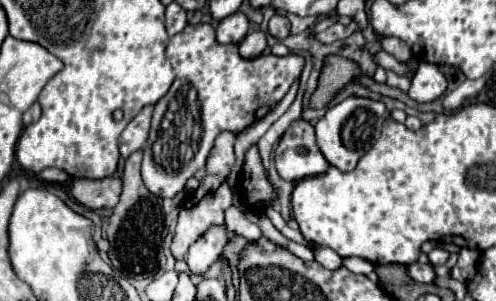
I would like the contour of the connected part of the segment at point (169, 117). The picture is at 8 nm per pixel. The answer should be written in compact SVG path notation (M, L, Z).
M209 23L187 25L181 33L171 37L167 59L175 71L175 81L167 95L155 105L151 133L143 147L141 175L153 195L171 199L185 187L187 179L205 165L219 133L243 133L283 99L291 83L301 75L305 59L295 53L285 57L259 55L255 59L245 59L239 55L237 43L219 43Z

